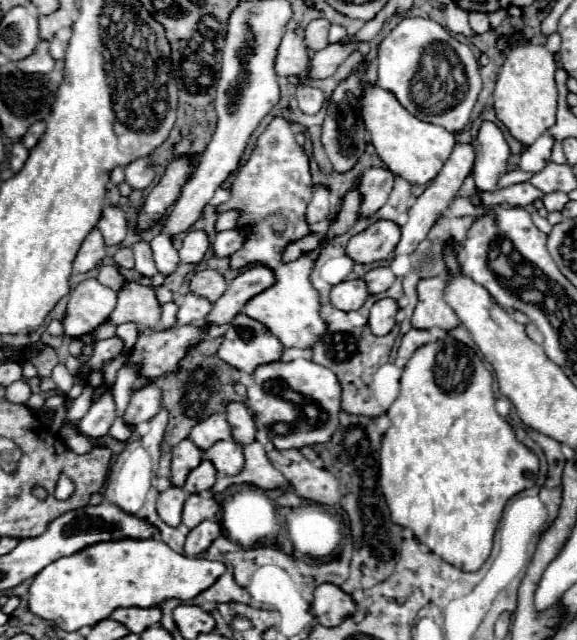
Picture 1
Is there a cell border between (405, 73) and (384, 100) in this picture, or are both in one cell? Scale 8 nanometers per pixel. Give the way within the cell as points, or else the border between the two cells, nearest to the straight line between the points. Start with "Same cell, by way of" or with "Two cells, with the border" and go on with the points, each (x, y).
Two cells, with the border (378, 84), (383, 89), (392, 91), (399, 100), (399, 103), (410, 114), (415, 115), (417, 119), (444, 127), (447, 131), (454, 134)

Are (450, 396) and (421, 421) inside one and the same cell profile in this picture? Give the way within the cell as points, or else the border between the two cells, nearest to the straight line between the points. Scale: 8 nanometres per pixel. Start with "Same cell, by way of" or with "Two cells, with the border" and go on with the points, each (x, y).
Same cell, by way of (439, 414)

